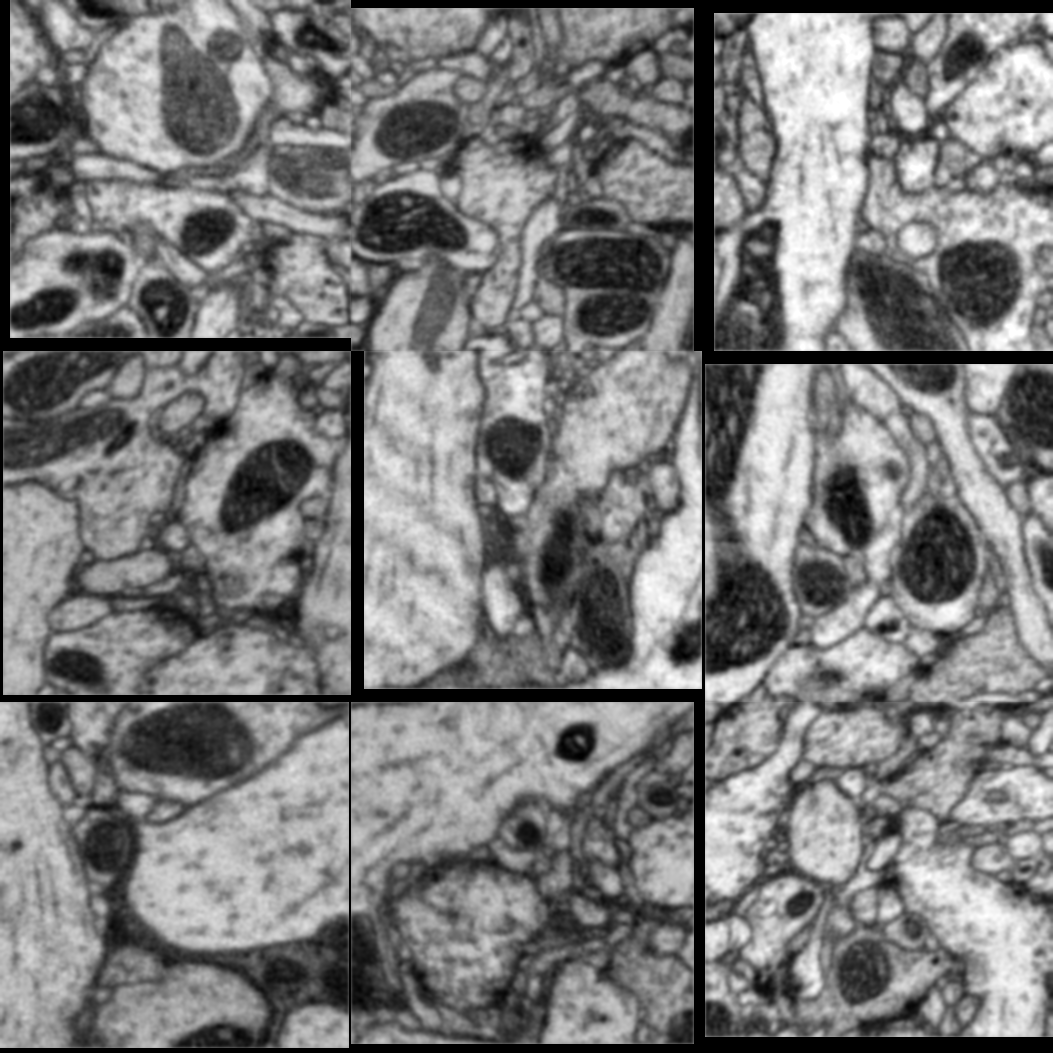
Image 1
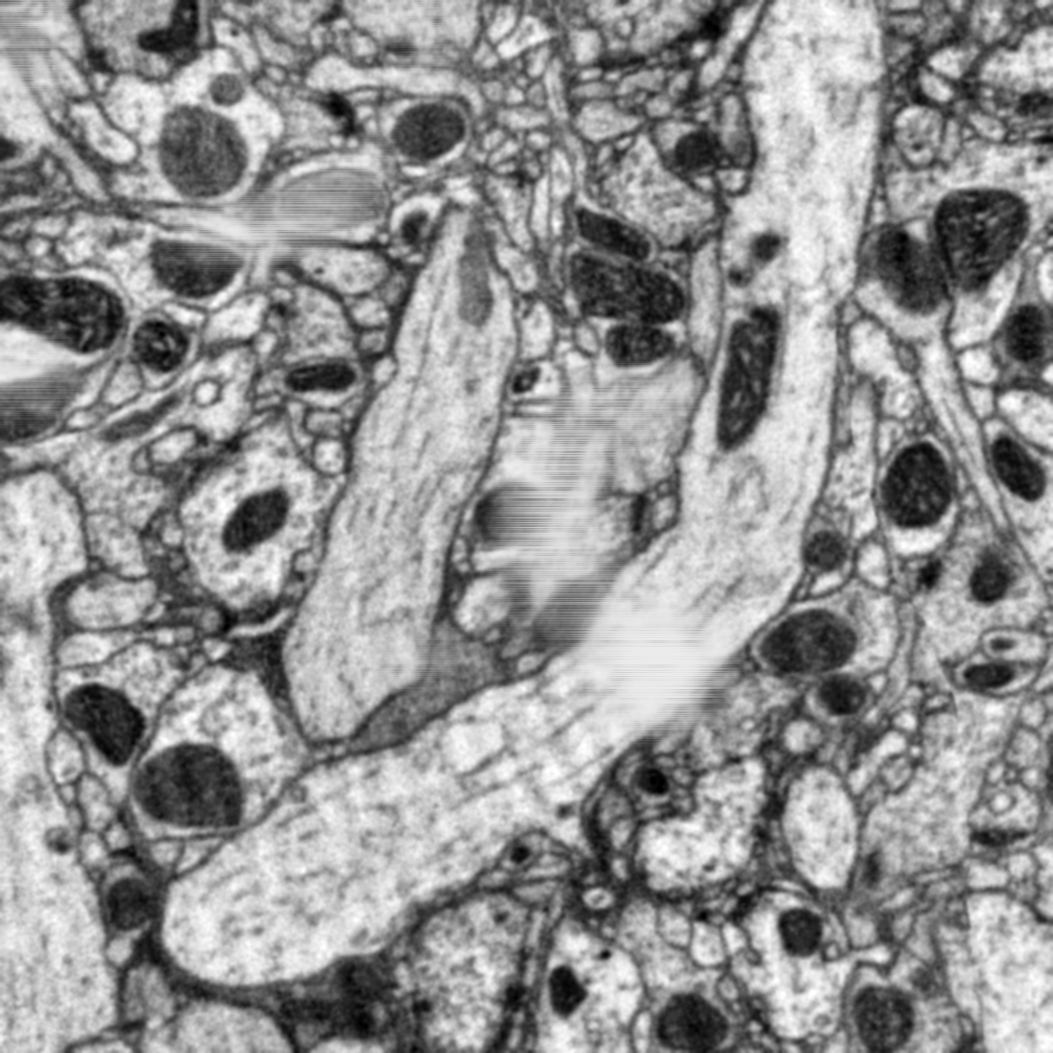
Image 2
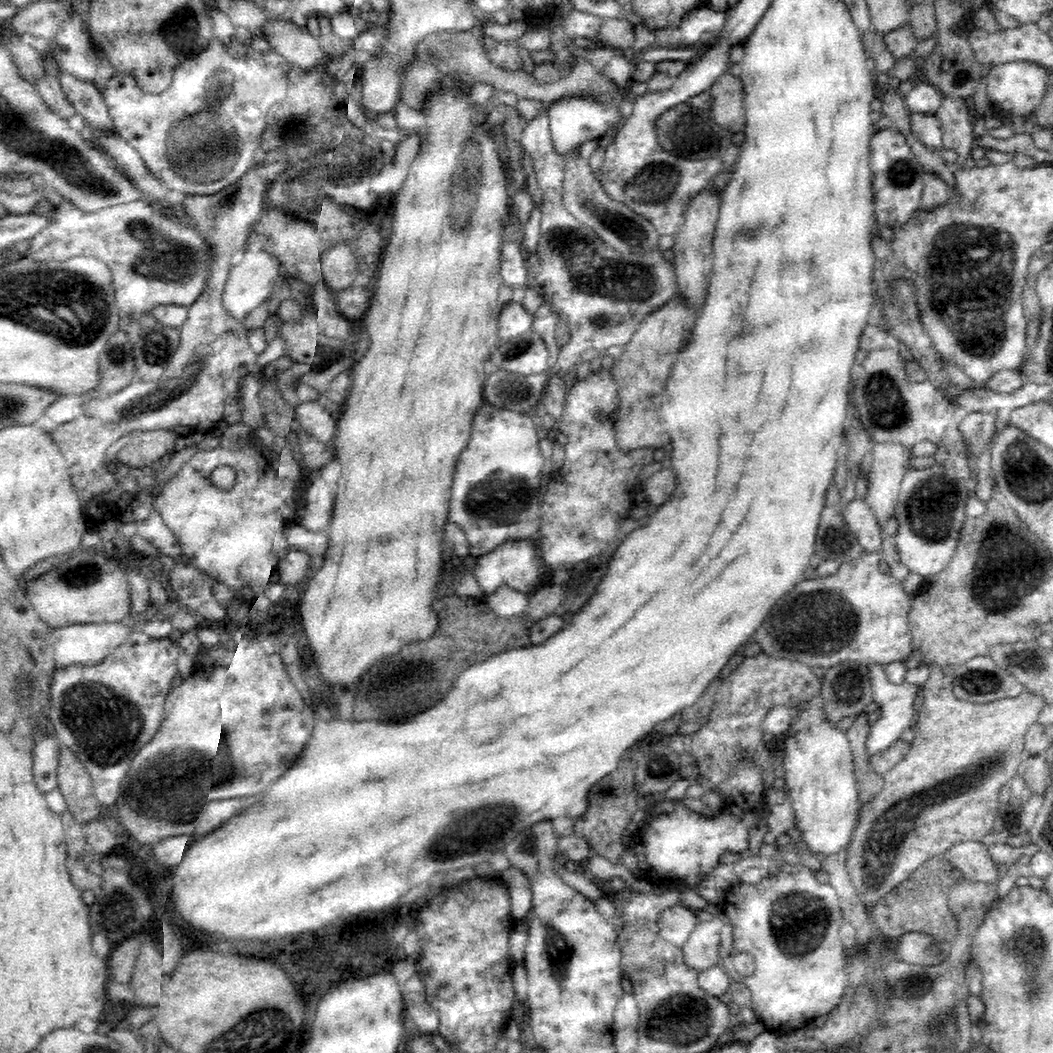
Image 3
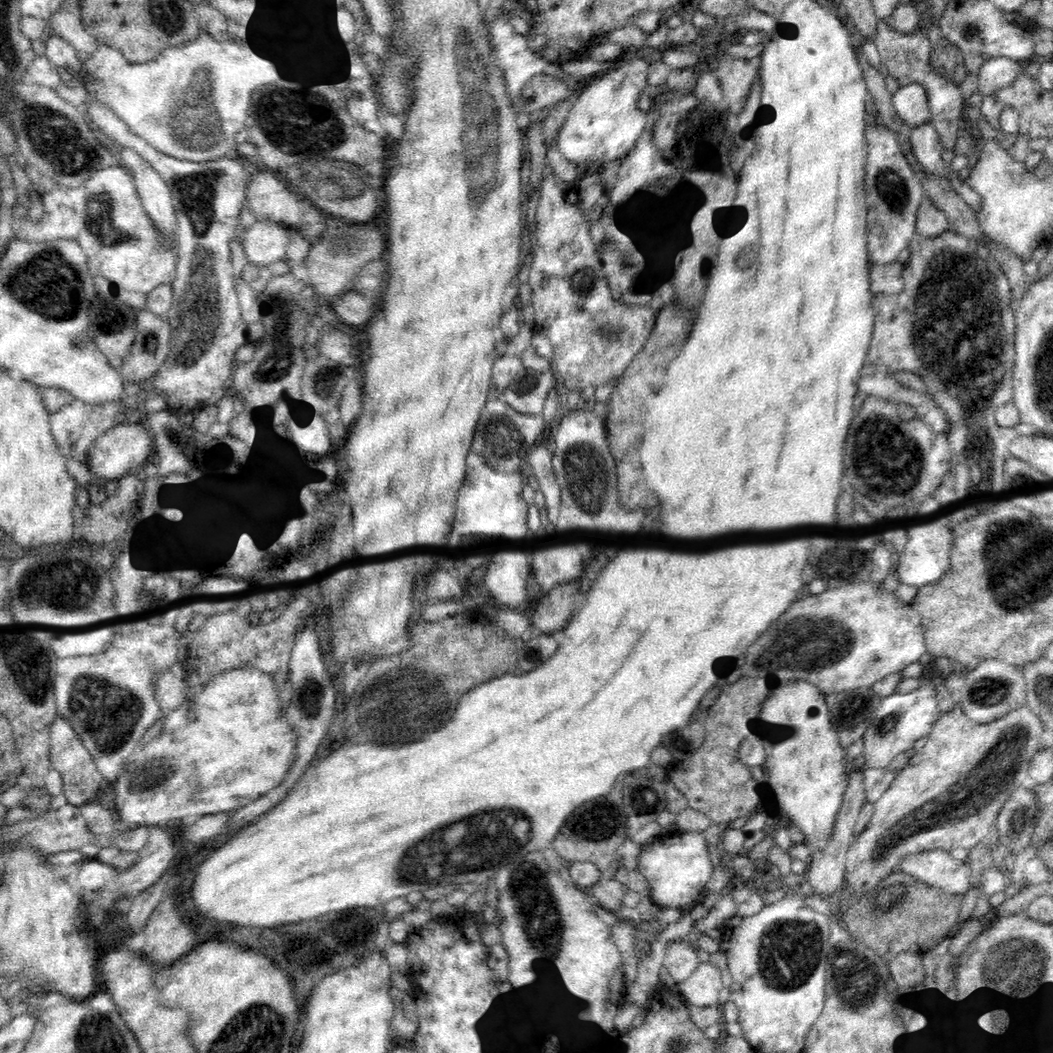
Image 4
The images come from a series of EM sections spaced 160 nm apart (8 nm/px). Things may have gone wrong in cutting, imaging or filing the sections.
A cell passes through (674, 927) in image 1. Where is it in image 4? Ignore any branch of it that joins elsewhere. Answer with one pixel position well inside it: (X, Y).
(681, 961)

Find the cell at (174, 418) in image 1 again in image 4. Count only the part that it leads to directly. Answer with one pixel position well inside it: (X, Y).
(125, 446)

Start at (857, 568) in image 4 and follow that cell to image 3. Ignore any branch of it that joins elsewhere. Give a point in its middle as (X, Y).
(834, 542)

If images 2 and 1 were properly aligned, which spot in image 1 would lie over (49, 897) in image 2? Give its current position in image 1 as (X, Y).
(29, 854)

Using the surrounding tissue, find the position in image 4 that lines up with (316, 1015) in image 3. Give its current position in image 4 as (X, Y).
(301, 1015)

